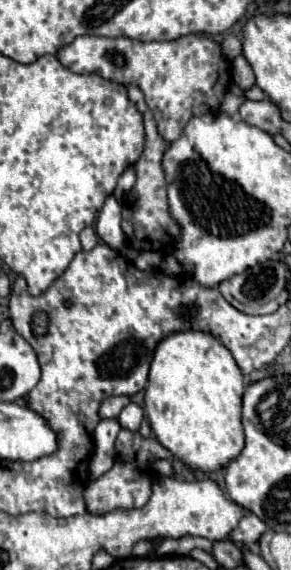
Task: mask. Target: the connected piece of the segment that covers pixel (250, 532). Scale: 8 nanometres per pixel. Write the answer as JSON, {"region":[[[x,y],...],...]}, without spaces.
{"region":[[[246,514],[240,520],[238,528],[232,532],[232,540],[242,544],[252,544],[252,542],[258,542],[264,530],[266,530],[266,524],[260,518],[256,518],[254,514]]]}

